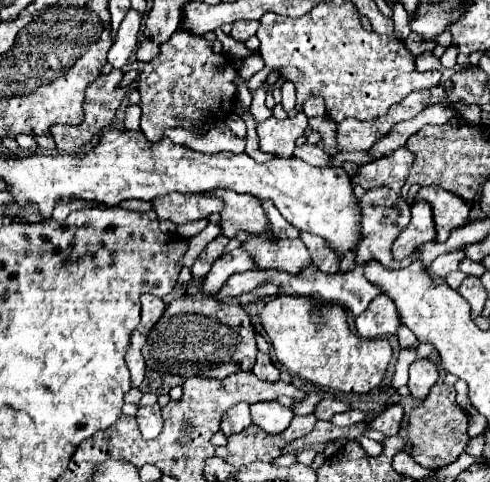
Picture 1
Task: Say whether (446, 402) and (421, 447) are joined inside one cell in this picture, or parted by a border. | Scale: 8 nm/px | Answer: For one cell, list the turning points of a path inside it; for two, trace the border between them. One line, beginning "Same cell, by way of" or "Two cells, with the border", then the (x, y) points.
Same cell, by way of (432, 425)

